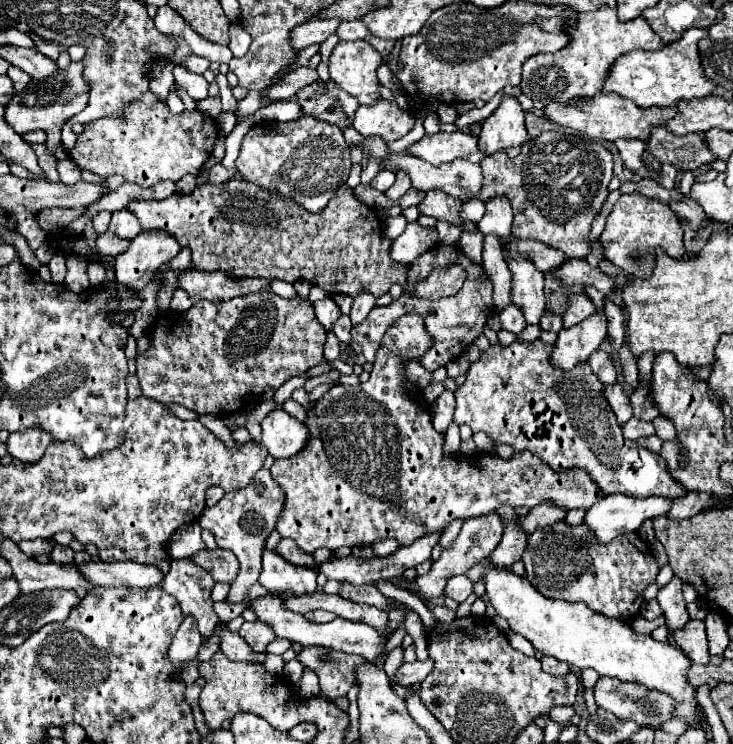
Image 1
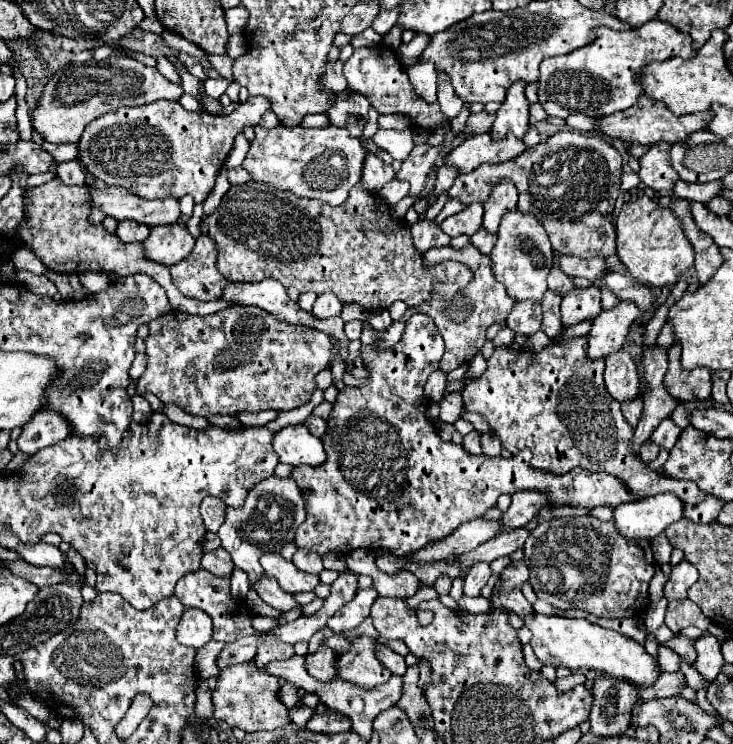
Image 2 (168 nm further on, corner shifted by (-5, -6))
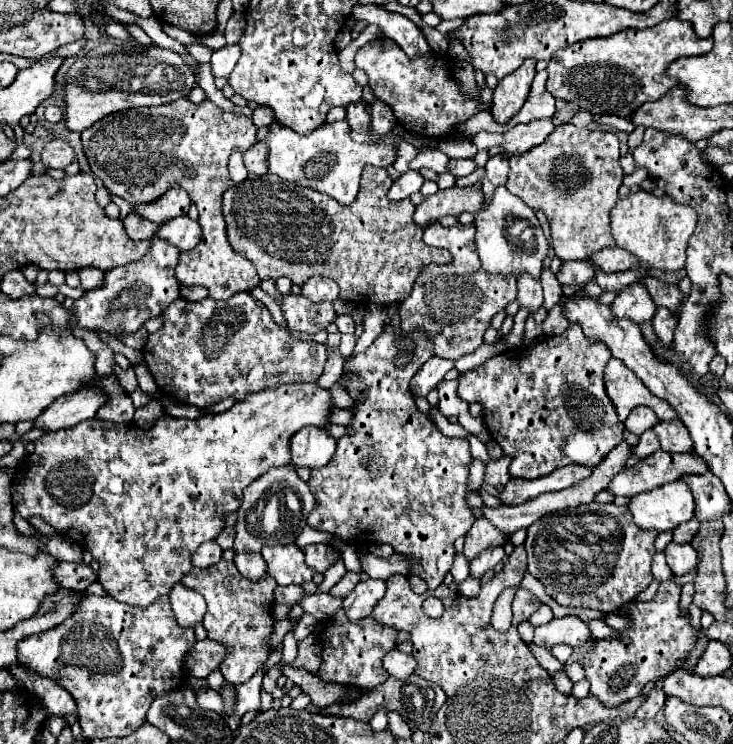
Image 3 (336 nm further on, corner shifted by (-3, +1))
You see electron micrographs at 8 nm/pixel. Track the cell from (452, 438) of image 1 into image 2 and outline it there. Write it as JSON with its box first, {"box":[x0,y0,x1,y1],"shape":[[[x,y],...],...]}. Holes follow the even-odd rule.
{"box":[440,391,462,423],"shape":[[[460,391],[458,393],[448,393],[440,399],[440,419],[446,423],[454,423],[460,417],[460,409],[462,409],[462,397]]]}

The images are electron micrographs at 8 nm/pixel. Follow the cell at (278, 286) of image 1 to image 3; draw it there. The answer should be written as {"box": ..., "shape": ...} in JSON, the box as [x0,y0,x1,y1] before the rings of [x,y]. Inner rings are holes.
{"box":[330,383,354,409],"shape":[[[338,383],[334,384],[330,389],[330,395],[332,396],[332,399],[334,400],[334,403],[337,407],[343,408],[343,409],[351,409],[354,402],[352,398],[349,396],[349,394],[343,390]]]}

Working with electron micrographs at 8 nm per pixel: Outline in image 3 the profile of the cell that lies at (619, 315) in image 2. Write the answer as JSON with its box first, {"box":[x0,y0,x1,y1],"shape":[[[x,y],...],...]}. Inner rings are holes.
{"box":[612,284,656,324],"shape":[[[644,284],[626,286],[612,304],[612,314],[616,318],[630,318],[636,324],[650,320],[656,312],[656,304],[652,302]]]}

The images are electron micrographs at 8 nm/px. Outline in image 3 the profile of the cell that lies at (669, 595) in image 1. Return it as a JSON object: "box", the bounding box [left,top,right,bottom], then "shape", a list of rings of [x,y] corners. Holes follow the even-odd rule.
{"box":[664,542,696,576],"shape":[[[670,542],[666,546],[664,554],[666,554],[668,566],[672,568],[672,572],[676,576],[684,576],[684,574],[688,574],[696,566],[696,550],[690,544]]]}

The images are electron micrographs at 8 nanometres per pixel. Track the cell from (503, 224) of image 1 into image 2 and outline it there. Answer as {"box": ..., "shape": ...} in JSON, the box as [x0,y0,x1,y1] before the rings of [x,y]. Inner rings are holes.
{"box":[484,181,518,233],"shape":[[[500,181],[492,189],[488,201],[484,203],[484,229],[490,233],[498,233],[498,225],[504,213],[516,209],[516,203],[518,203],[518,191],[512,185],[512,181]]]}

